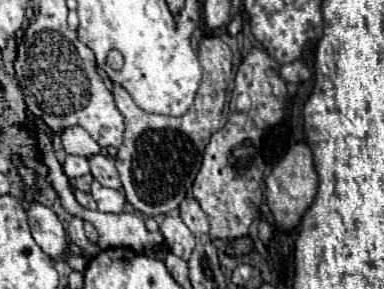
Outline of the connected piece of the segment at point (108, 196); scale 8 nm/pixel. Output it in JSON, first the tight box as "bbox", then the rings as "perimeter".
{"bbox":[90,180,126,214],"perimeter":[[[94,180],[90,194],[92,194],[92,198],[96,200],[100,212],[114,212],[114,214],[118,214],[118,212],[124,210],[126,198],[124,198],[124,194],[118,192],[118,190],[104,188],[104,186],[100,186],[100,184]]]}

